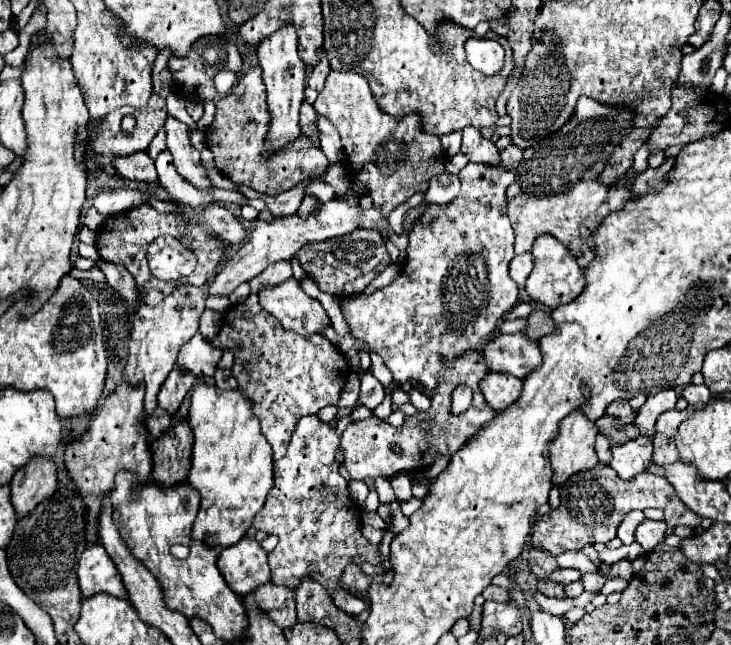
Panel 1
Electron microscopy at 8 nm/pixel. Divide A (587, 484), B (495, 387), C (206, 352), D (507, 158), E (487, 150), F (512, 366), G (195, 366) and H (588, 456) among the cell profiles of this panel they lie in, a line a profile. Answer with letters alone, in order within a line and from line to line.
A
B
C G
D
E
F
H

